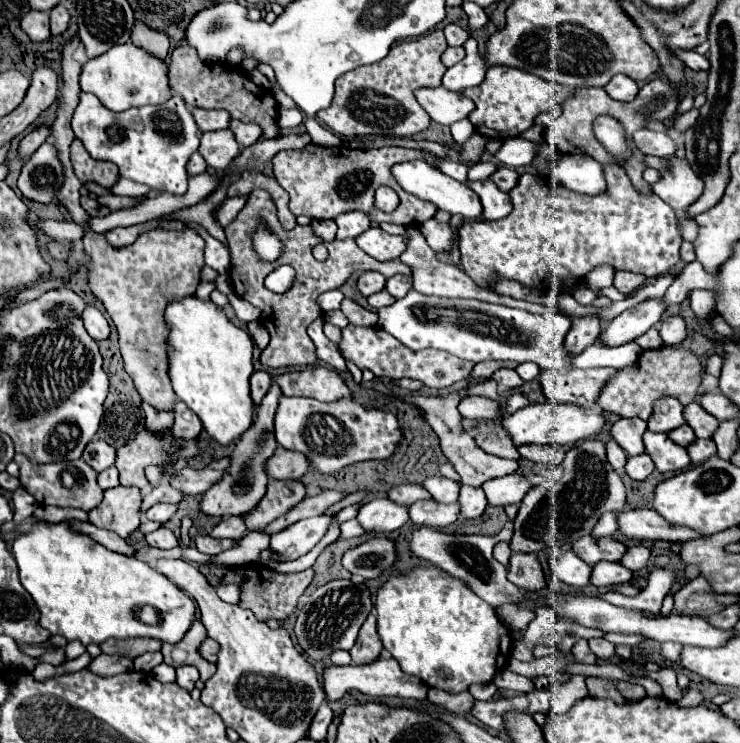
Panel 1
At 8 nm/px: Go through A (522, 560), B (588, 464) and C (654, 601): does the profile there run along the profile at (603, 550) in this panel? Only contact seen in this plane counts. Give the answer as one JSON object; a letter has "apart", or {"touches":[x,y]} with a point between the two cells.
{"A":"apart","B":{"touches":[580,538]},"C":"apart"}

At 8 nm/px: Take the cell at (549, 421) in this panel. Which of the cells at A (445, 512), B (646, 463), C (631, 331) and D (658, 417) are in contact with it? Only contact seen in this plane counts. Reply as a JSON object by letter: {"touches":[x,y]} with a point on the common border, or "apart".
{"A":"apart","B":"apart","C":"apart","D":"apart"}

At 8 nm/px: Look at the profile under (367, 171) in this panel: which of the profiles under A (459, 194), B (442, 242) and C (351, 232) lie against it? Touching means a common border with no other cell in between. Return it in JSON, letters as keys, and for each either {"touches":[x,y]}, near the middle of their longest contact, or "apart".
{"A":{"touches":[405,190]},"B":{"touches":[425,221]},"C":{"touches":[355,210]}}

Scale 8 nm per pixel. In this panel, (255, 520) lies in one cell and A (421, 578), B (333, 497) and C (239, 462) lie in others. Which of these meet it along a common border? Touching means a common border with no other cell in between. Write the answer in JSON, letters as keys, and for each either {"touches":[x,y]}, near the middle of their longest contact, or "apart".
{"A":"apart","B":{"touches":[284,514]},"C":{"touches":[260,500]}}

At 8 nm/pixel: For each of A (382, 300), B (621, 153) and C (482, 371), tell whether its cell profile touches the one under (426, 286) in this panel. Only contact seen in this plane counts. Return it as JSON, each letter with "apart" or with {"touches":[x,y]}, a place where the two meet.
{"A":"apart","B":{"touches":[475,281]},"C":"apart"}

